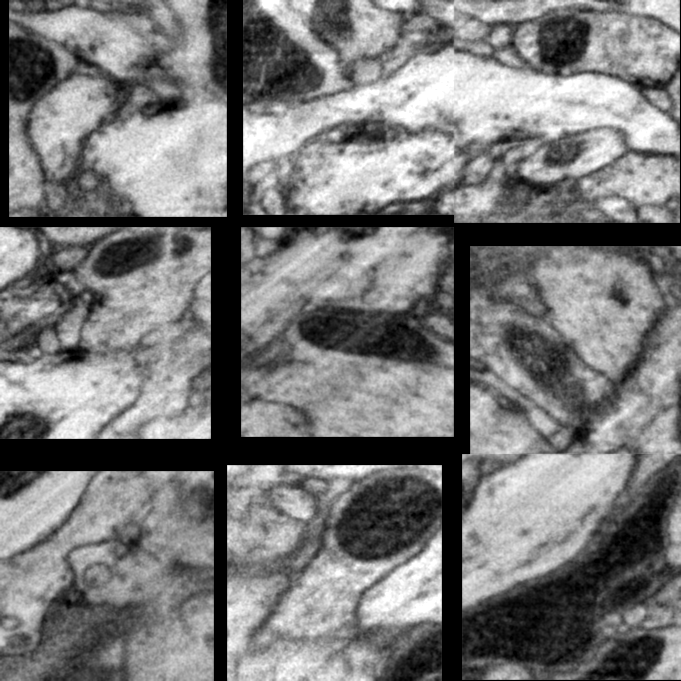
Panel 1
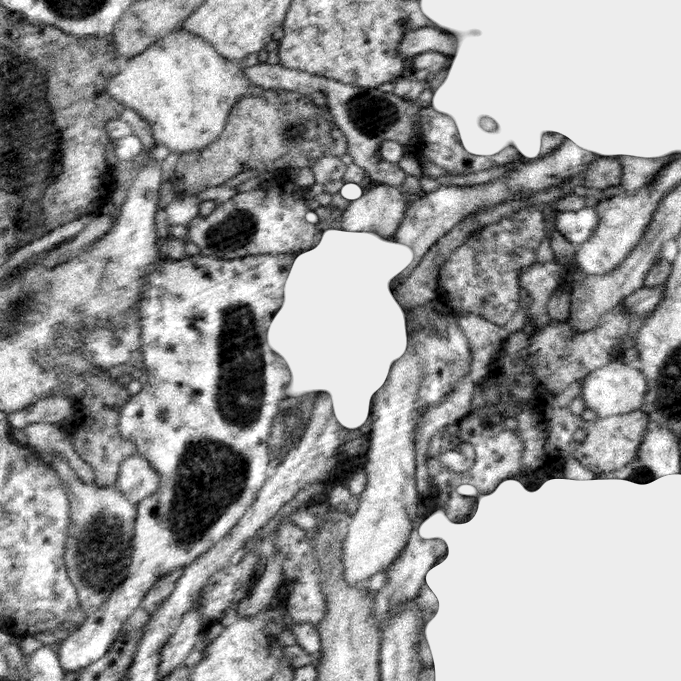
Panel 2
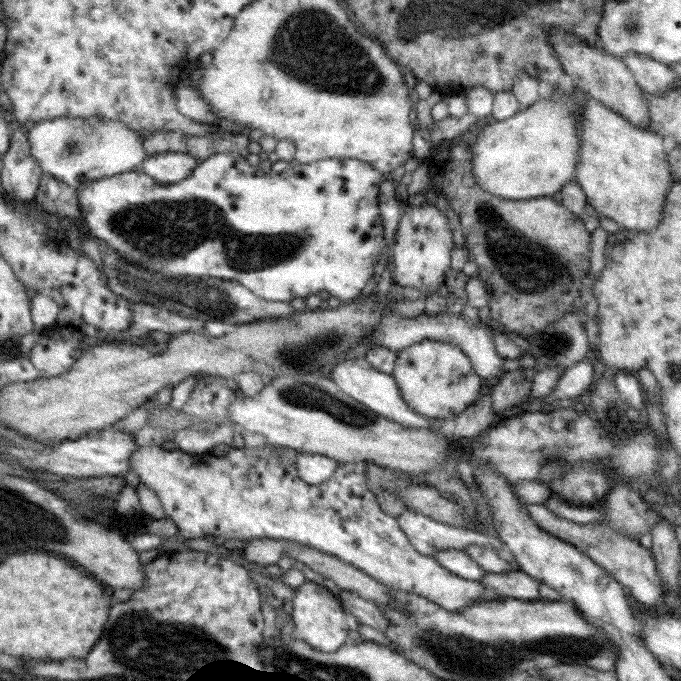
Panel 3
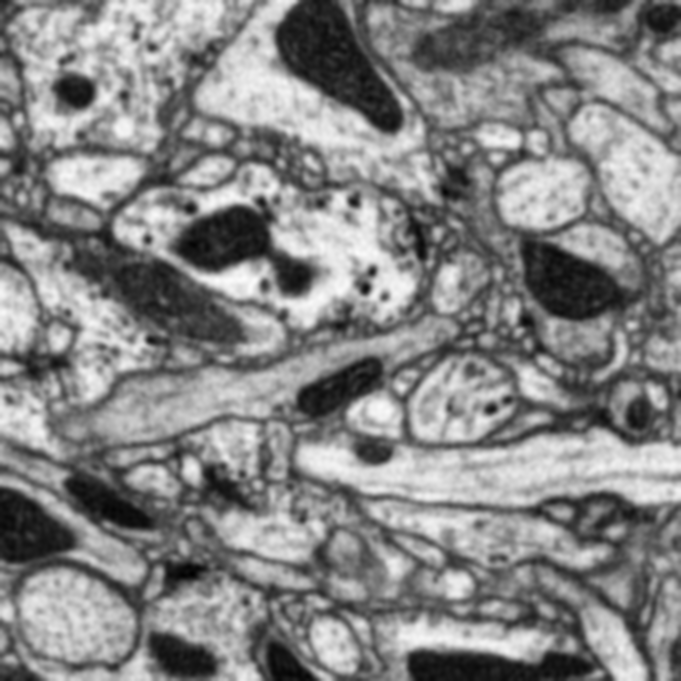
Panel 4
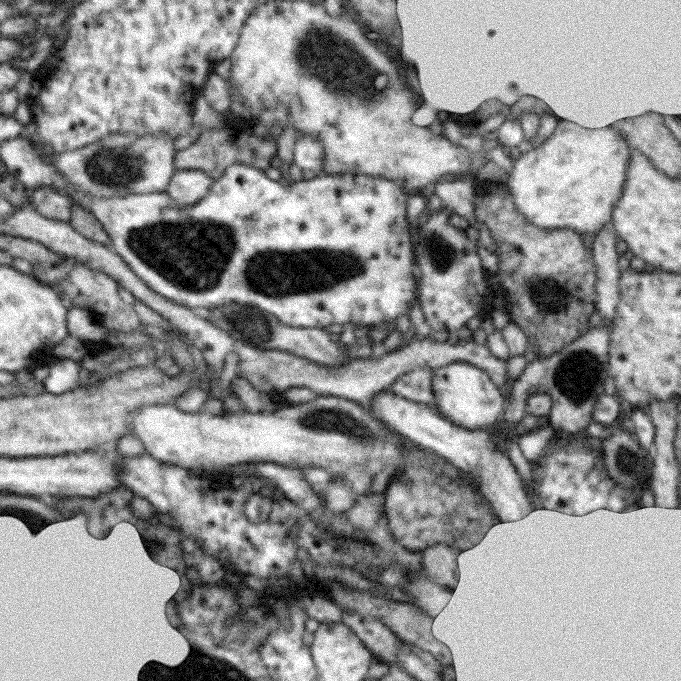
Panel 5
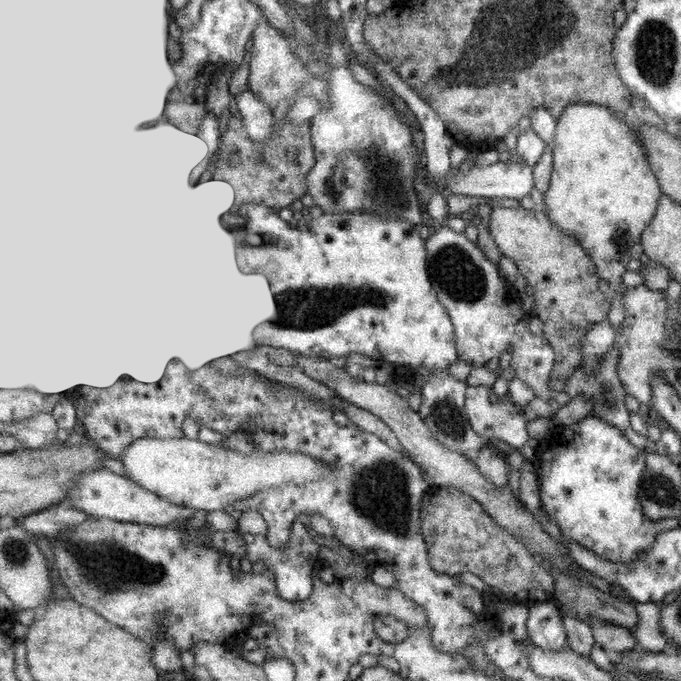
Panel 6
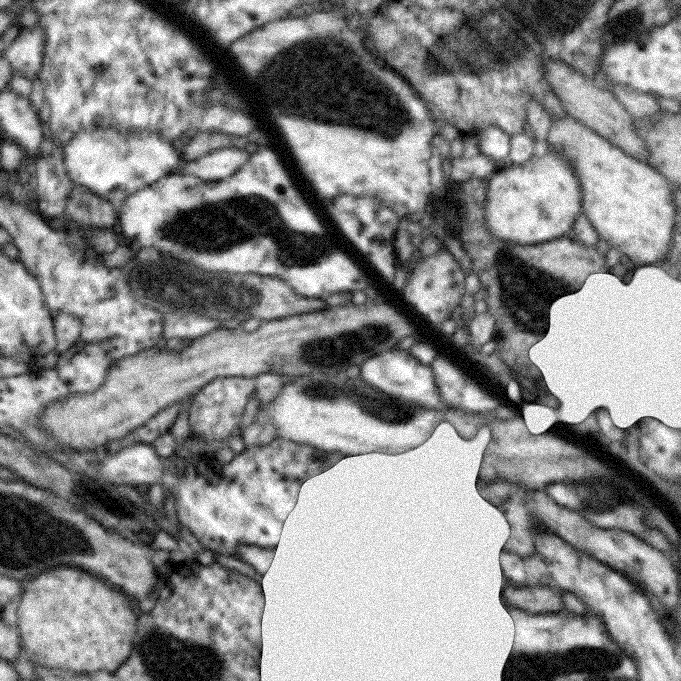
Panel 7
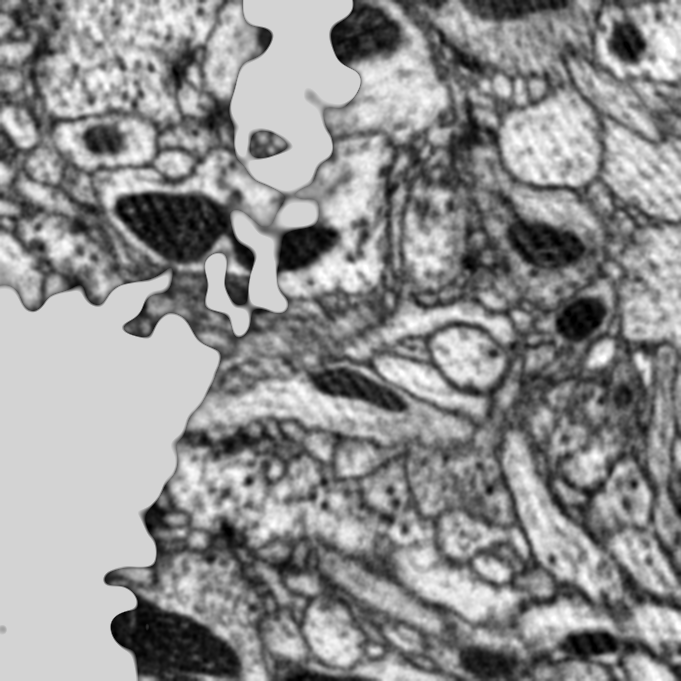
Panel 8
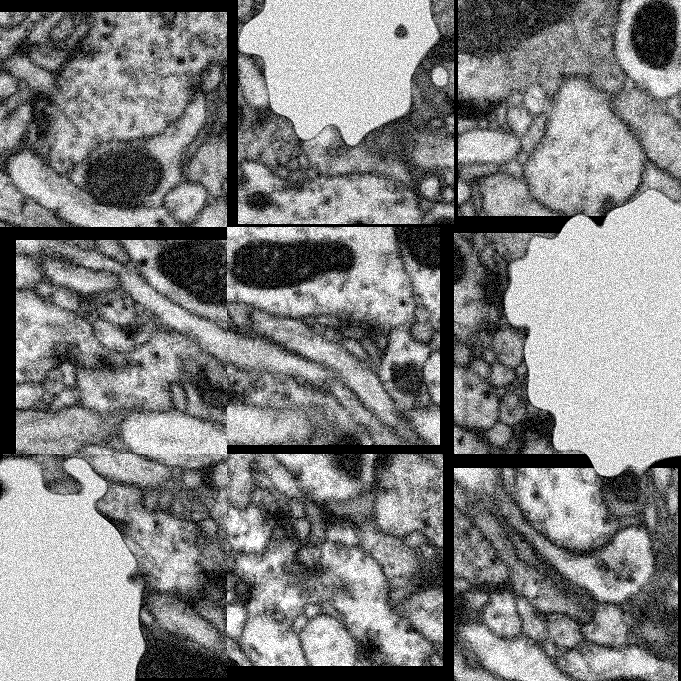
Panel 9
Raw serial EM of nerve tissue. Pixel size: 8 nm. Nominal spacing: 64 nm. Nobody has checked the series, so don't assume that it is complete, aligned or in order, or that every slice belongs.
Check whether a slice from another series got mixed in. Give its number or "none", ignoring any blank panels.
1

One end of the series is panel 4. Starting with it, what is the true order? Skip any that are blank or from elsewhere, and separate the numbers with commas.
4, 7, 3, 8, 5, 2, 9, 6

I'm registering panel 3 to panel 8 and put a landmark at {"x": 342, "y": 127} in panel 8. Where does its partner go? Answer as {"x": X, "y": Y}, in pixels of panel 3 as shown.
{"x": 335, "y": 148}

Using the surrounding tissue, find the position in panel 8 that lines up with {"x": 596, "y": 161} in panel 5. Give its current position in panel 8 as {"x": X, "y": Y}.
{"x": 581, "y": 131}

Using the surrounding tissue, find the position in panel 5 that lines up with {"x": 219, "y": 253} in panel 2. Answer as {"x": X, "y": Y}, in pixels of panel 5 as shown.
{"x": 417, "y": 241}

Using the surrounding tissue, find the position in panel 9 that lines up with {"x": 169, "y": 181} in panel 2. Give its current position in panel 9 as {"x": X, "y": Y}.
{"x": 488, "y": 169}

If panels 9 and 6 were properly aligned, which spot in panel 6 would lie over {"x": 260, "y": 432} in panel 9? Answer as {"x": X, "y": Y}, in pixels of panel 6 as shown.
{"x": 303, "y": 475}

